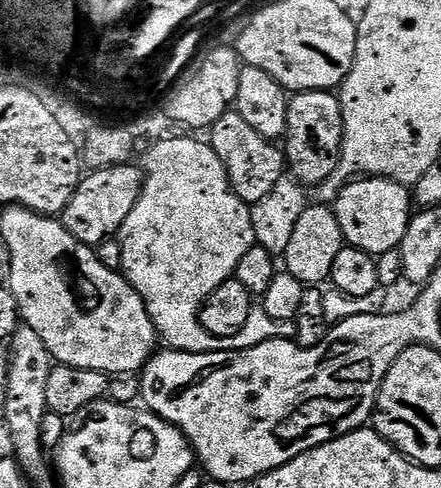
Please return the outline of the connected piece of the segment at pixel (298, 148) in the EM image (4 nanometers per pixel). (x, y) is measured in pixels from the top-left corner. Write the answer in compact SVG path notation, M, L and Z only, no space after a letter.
M299 92L289 100L289 113L283 137L288 171L302 186L320 186L332 180L341 161L345 126L340 95L328 92Z

